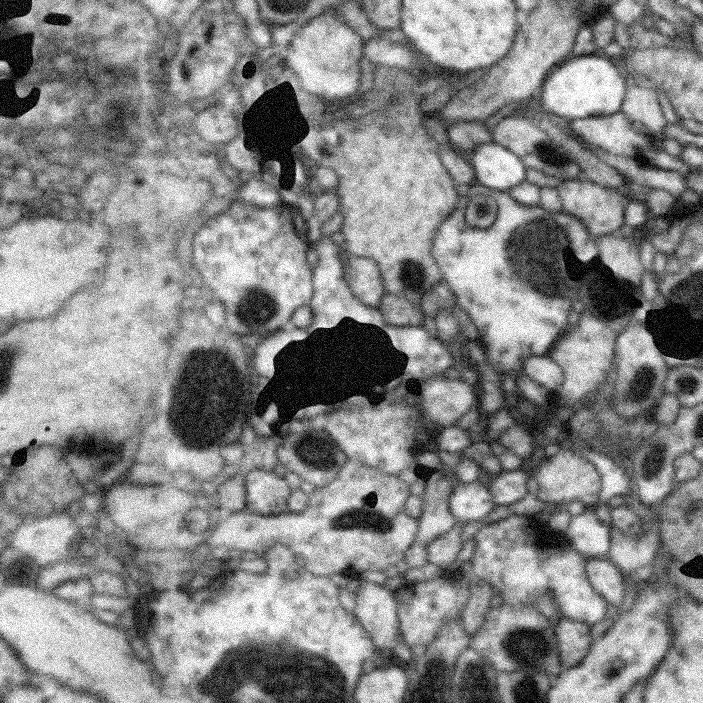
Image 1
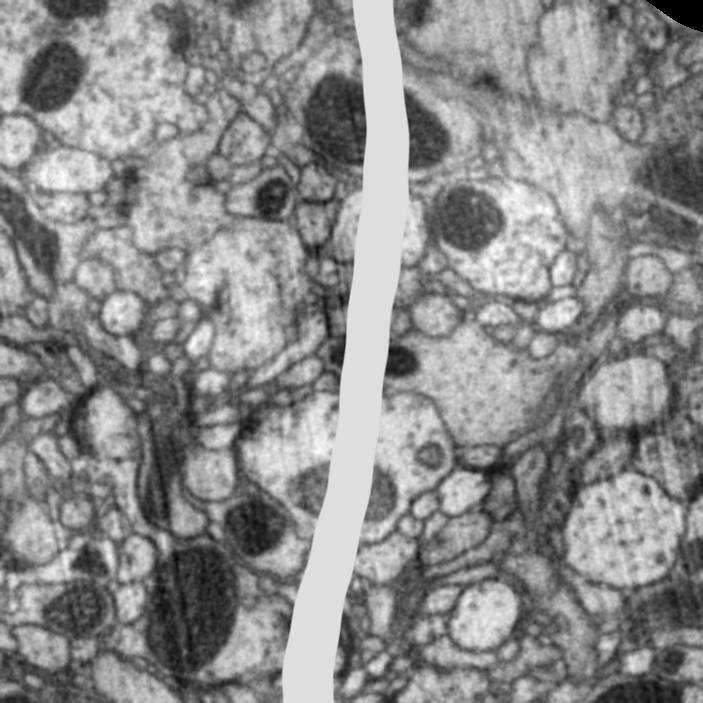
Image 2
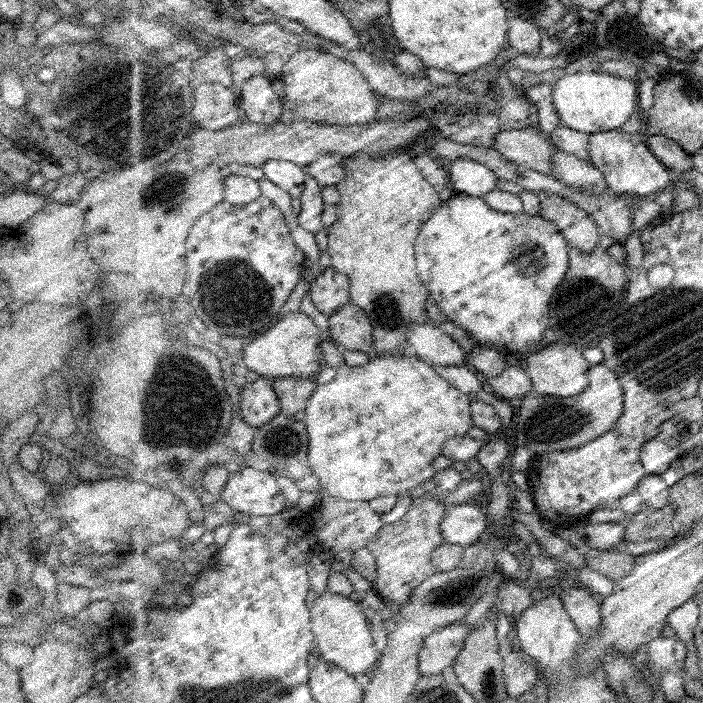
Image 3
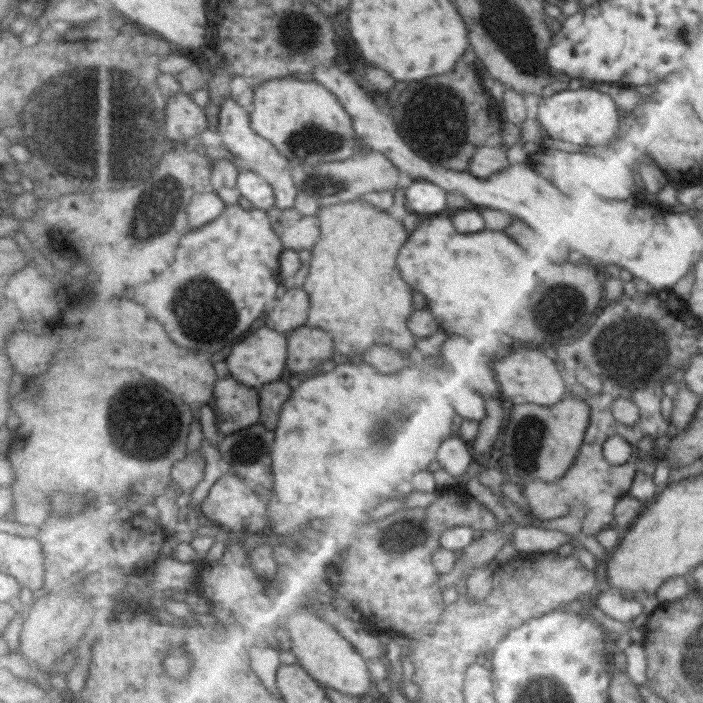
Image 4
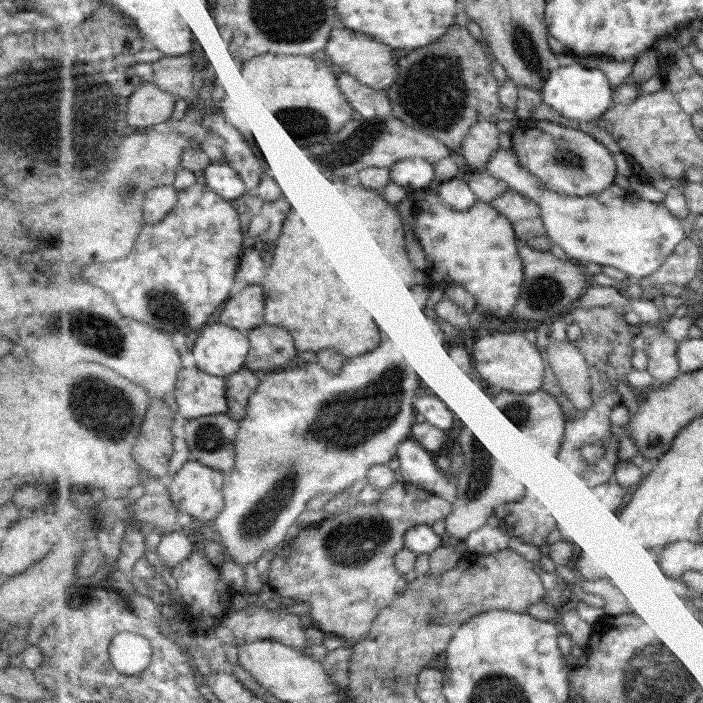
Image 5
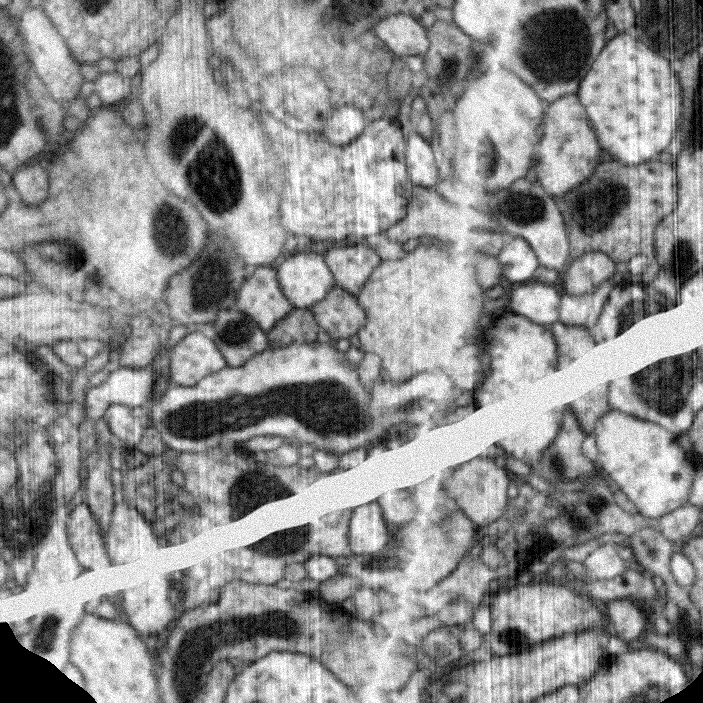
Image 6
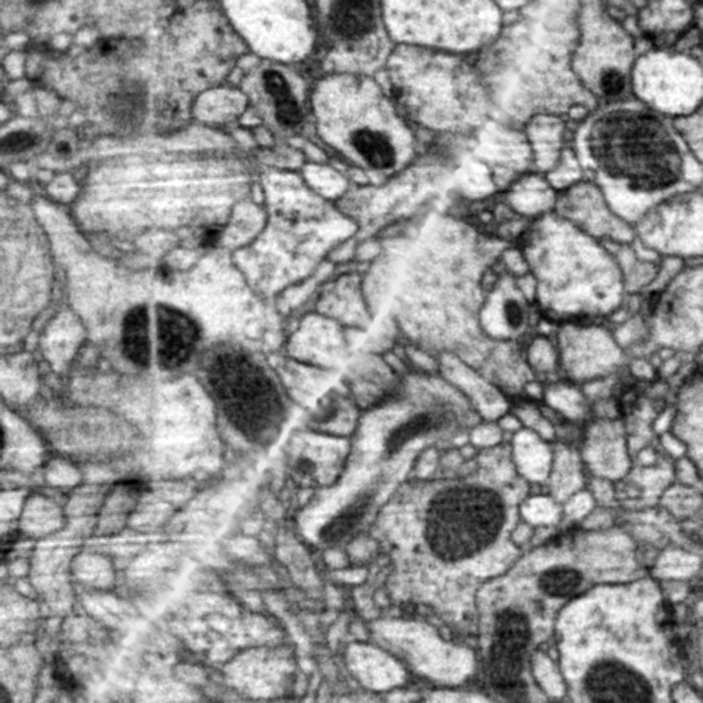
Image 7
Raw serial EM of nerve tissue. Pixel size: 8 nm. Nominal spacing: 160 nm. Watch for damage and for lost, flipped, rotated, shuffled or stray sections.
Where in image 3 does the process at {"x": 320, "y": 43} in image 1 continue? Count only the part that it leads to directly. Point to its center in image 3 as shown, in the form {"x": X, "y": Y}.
{"x": 322, "y": 88}

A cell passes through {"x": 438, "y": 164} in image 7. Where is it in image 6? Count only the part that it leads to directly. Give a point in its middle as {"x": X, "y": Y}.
{"x": 430, "y": 215}

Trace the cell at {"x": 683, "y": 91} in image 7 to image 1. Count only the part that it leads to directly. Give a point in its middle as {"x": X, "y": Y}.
{"x": 592, "y": 85}

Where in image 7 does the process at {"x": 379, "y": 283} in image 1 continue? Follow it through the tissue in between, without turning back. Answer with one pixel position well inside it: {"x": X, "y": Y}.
{"x": 346, "y": 302}

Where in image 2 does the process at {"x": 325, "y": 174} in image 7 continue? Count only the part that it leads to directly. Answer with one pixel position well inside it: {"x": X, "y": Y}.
{"x": 559, "y": 315}

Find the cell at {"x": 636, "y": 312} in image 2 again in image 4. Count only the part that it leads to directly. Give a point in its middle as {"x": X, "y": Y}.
{"x": 236, "y": 129}

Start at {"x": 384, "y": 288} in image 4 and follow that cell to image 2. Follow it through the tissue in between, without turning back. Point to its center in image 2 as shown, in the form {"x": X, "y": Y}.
{"x": 486, "y": 392}

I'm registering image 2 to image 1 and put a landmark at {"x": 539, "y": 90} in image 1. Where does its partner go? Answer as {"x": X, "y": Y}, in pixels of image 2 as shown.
{"x": 509, "y": 569}

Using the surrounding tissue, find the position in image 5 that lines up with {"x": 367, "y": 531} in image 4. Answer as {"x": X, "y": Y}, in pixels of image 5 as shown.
{"x": 315, "y": 537}

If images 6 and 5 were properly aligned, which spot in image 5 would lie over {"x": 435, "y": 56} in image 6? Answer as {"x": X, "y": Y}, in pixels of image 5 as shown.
{"x": 184, "y": 98}

